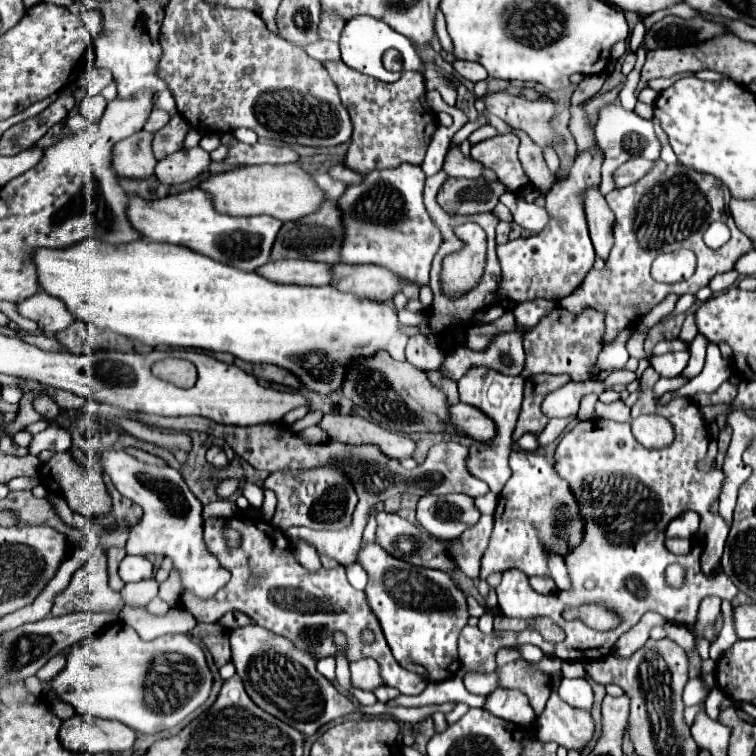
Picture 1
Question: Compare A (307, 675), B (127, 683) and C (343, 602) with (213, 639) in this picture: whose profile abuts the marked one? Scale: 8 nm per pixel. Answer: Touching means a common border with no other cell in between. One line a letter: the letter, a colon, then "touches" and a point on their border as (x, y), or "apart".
A: touches (229, 644)
B: touches (194, 638)
C: touches (207, 623)

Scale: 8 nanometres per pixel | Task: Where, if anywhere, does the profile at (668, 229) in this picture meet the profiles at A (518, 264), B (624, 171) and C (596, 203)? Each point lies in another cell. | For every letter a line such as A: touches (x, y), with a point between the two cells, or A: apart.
A: touches (578, 285)
B: touches (637, 180)
C: touches (612, 229)

